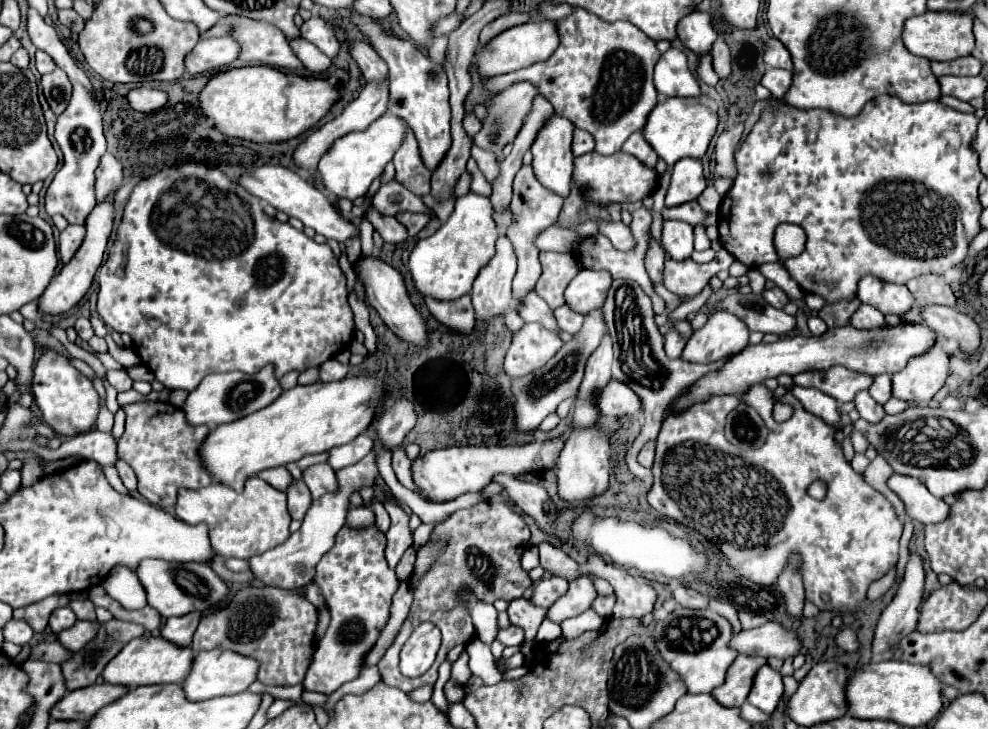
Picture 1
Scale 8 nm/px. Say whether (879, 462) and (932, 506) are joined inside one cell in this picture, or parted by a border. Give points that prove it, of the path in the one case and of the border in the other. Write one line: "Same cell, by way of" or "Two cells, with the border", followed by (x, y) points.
Two cells, with the border (894, 474), (888, 479), (888, 487), (903, 501), (905, 514), (908, 517)

